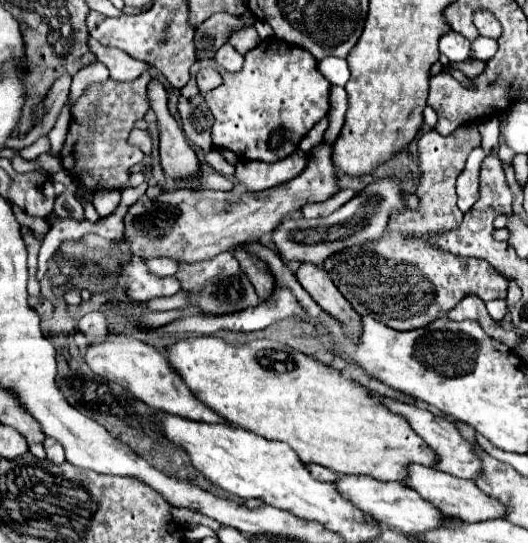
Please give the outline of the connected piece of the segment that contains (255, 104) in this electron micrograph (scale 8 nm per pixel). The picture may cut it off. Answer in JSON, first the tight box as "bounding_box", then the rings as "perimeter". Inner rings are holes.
{"bounding_box":[181,37,331,161],"perimeter":[[[277,37],[263,39],[255,49],[245,53],[245,63],[239,73],[225,73],[215,59],[197,61],[191,67],[191,79],[181,89],[183,97],[199,93],[195,75],[201,67],[213,67],[221,73],[223,83],[205,93],[205,101],[215,117],[213,123],[213,145],[233,151],[239,159],[255,161],[279,161],[299,149],[301,139],[329,113],[329,87],[331,83],[319,73],[317,61],[307,49],[285,43]],[[275,129],[285,129],[287,141],[279,151],[269,149],[269,135]]]}

